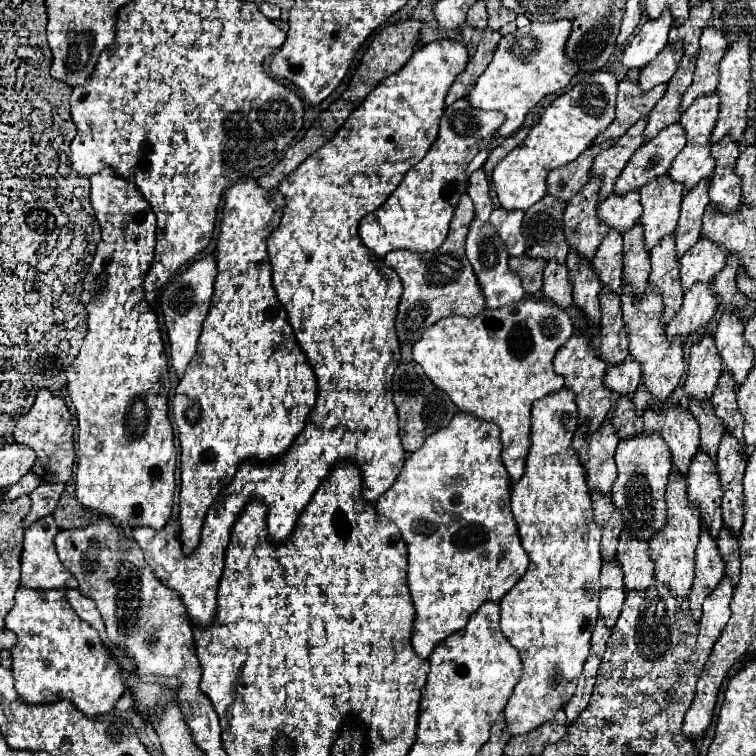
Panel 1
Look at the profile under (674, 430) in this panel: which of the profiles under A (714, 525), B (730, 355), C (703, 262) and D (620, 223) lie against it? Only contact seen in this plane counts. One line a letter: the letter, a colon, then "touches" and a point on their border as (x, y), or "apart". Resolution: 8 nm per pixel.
A: touches (690, 461)
B: apart
C: apart
D: apart

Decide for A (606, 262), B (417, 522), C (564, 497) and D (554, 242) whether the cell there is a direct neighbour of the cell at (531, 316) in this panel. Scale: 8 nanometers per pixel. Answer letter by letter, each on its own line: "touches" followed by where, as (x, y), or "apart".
A: apart
B: touches (499, 438)
C: touches (530, 430)
D: apart

